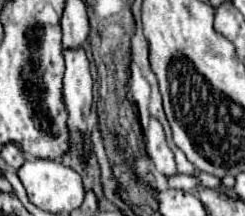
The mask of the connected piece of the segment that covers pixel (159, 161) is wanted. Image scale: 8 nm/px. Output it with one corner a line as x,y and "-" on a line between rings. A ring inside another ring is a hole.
150,120
150,132
148,132
148,140
146,140
146,154
150,156
154,168
158,172
162,172
164,176
174,176
176,174
176,162
174,162
174,154
166,144
164,138
164,130
160,126
158,120

